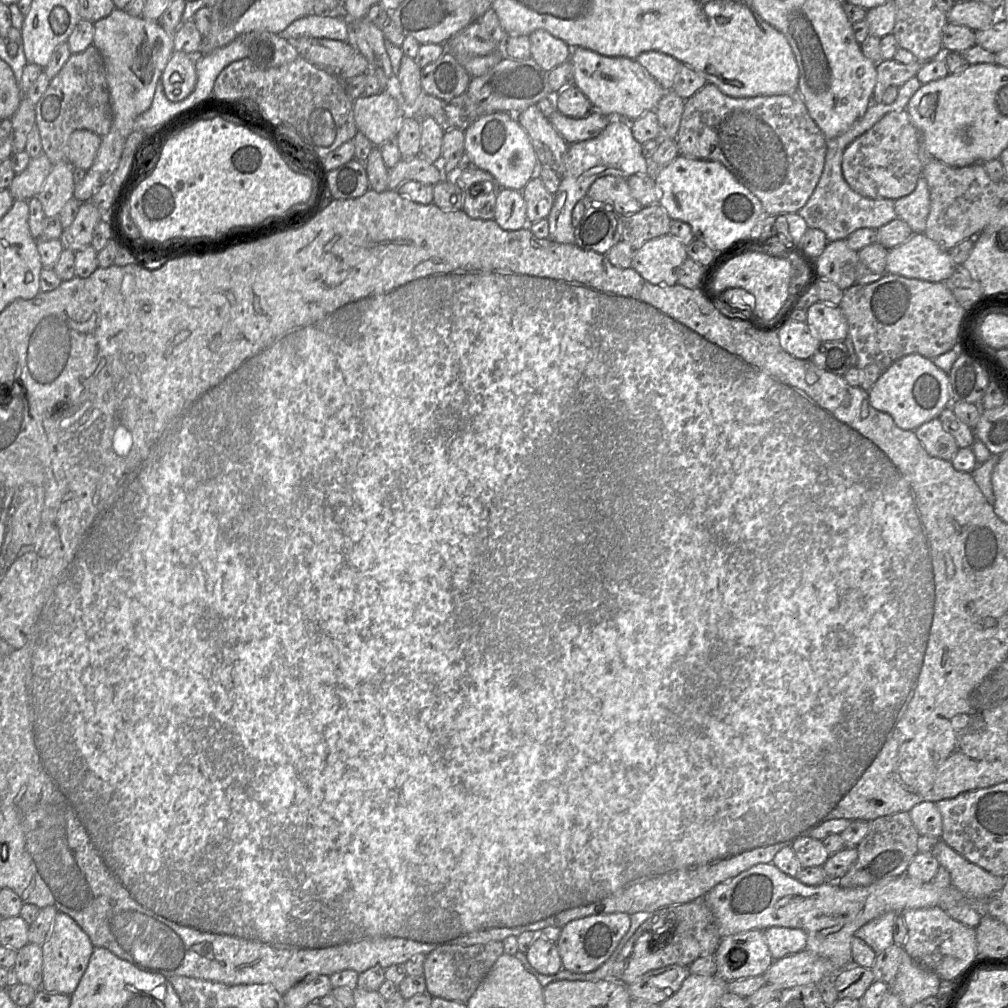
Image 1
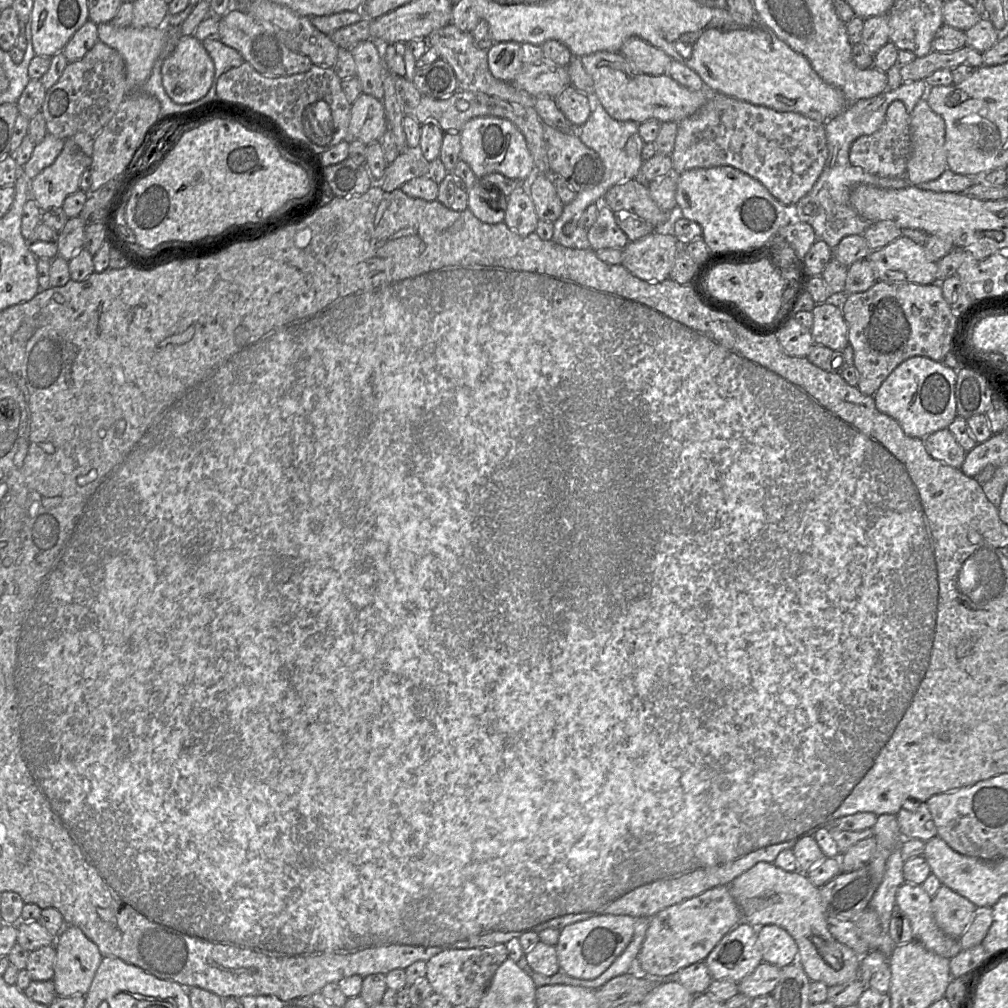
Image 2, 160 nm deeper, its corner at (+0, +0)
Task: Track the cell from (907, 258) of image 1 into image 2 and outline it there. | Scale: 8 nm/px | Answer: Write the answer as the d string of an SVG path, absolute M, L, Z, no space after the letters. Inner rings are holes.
M903 235L883 248L870 251L866 259L877 281L919 285L936 282L937 263L927 259L922 245Z

